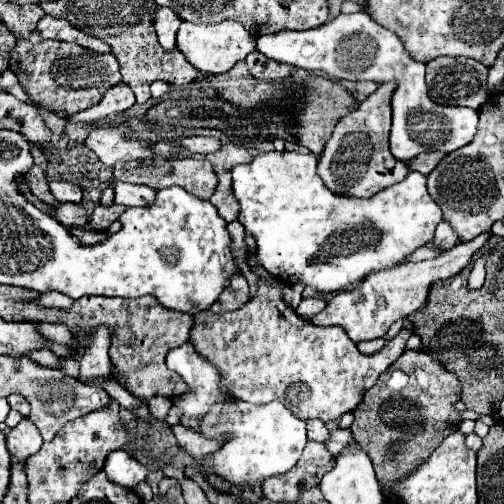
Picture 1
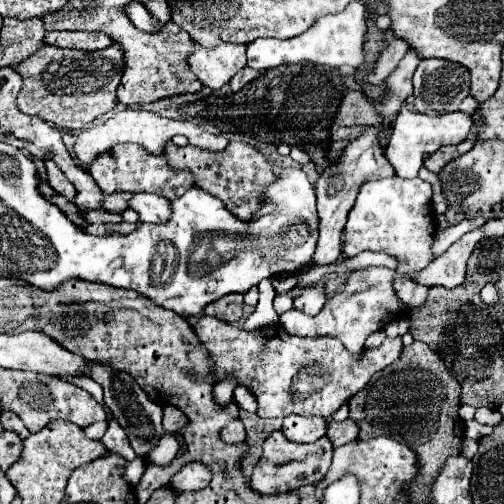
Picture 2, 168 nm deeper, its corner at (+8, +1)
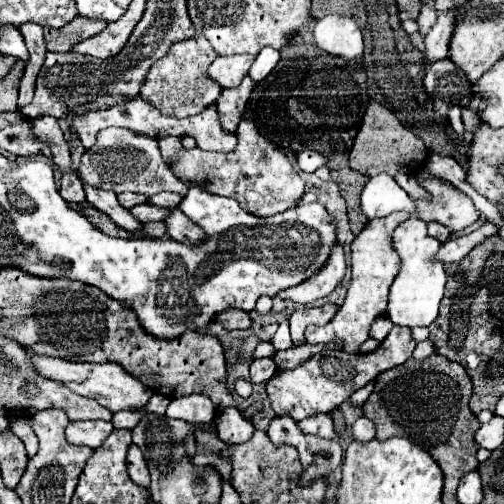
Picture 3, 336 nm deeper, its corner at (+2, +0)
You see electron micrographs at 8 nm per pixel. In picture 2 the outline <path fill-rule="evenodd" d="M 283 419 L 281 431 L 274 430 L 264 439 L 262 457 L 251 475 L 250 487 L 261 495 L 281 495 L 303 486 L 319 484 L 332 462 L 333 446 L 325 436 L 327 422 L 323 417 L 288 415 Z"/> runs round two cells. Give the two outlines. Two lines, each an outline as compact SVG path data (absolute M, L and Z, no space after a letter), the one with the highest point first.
M288 415L283 419L282 433L293 443L313 443L325 436L327 431L327 422L323 417Z
M274 430L264 439L263 454L254 467L249 483L261 495L281 495L303 486L319 484L326 477L333 457L332 442L322 436L309 444L293 443L281 431Z

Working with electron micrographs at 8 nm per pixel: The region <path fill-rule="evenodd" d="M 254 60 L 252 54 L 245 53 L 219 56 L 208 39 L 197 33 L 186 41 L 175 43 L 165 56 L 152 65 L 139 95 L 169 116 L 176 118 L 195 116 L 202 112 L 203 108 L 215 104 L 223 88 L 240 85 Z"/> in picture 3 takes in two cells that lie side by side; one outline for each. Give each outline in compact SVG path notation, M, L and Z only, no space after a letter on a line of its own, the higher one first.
M197 33L186 41L177 42L165 56L152 65L139 95L169 116L176 118L195 116L202 112L203 108L215 104L222 92L222 86L208 75L208 67L218 57L217 51L202 34Z
M245 53L219 56L208 67L208 75L222 88L234 88L246 77L254 60L255 57L252 54Z

